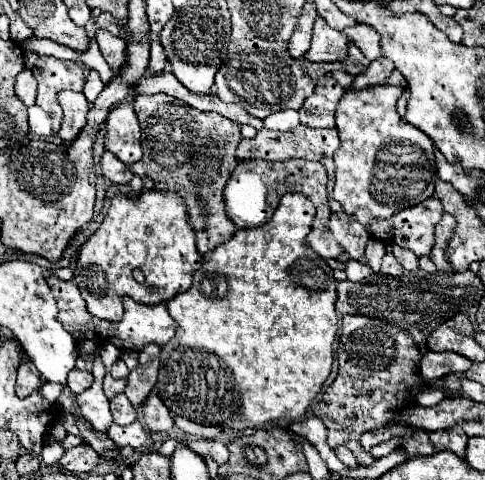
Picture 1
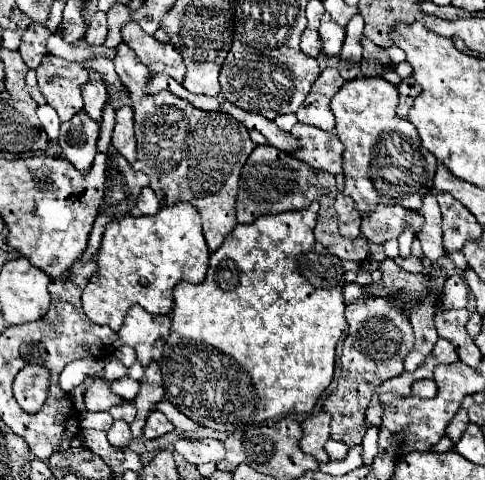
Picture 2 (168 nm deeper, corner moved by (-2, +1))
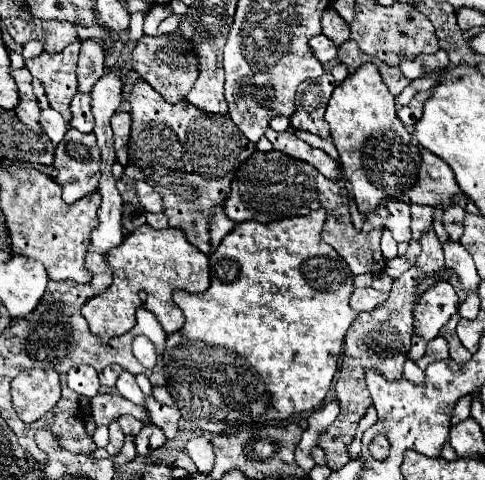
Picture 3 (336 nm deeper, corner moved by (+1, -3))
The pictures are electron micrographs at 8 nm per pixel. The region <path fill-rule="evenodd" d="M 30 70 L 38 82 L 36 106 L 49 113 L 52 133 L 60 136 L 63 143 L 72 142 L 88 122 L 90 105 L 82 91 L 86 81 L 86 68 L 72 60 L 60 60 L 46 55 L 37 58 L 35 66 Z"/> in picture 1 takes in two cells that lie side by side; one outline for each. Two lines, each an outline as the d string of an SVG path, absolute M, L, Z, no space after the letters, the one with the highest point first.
M40 56L30 69L37 79L38 89L36 106L49 113L52 120L52 133L61 128L64 115L57 101L61 90L82 91L86 81L86 68L72 60L63 60L55 56Z
M61 90L57 93L57 101L64 115L61 128L57 134L63 143L72 142L88 122L89 101L83 91Z

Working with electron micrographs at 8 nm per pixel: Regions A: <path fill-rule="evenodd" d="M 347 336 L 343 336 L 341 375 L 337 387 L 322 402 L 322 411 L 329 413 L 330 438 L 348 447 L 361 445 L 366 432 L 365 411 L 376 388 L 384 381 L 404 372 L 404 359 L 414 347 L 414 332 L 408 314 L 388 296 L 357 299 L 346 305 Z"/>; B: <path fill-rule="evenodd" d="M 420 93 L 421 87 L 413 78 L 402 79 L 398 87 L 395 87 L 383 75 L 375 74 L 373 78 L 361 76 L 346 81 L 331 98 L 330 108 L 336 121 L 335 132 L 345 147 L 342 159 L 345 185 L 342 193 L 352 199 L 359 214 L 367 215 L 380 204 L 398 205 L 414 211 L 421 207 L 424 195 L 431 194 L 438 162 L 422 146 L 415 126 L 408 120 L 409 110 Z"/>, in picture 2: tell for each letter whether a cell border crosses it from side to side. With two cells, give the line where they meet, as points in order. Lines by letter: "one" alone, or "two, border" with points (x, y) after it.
A: one
B: two, border (397, 87), (398, 103), (395, 112), (407, 120)

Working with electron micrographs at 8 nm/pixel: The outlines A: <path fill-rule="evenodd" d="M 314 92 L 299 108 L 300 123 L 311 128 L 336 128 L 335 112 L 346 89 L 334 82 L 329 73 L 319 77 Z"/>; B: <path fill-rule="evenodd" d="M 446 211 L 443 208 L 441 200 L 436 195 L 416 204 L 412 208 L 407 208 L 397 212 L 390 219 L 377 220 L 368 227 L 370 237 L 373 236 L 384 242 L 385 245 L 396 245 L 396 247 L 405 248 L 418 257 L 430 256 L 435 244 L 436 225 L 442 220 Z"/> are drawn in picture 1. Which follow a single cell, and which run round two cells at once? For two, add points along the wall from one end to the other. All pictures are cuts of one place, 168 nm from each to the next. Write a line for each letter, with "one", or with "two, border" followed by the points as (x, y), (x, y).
A: one
B: one

